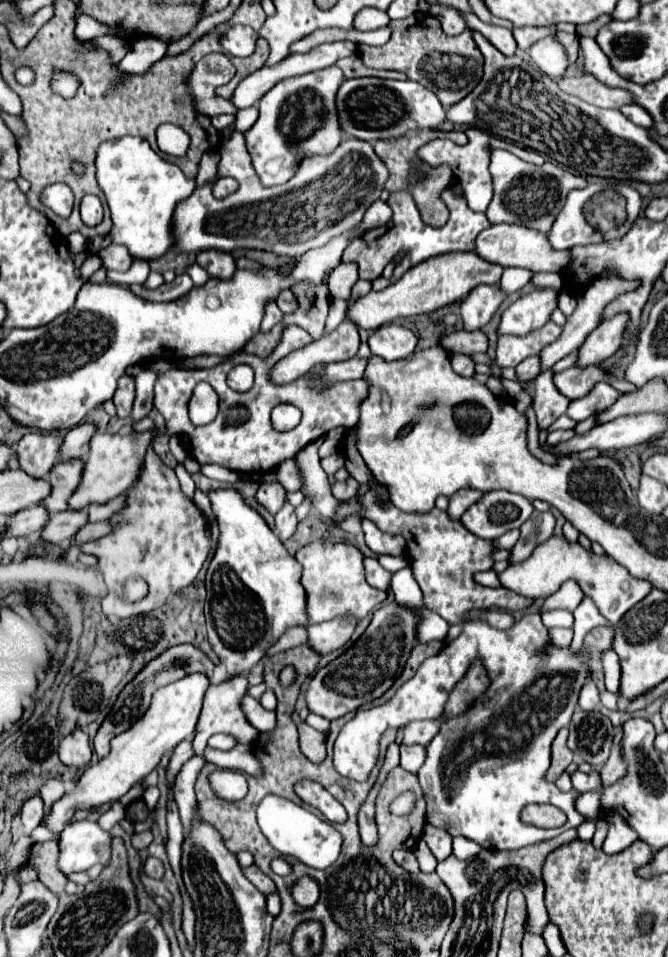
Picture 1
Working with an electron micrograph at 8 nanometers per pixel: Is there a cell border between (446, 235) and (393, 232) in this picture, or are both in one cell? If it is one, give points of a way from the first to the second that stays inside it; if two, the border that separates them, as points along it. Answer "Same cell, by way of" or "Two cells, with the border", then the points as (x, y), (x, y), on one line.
Same cell, by way of (435, 244), (394, 230)

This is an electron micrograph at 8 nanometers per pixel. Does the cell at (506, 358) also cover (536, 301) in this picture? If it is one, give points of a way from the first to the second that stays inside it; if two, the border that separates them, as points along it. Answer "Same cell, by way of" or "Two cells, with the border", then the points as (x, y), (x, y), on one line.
Two cells, with the border (498, 335), (513, 335), (520, 337), (526, 336), (527, 334), (529, 334), (529, 332), (533, 332), (533, 330), (542, 328), (551, 319)

